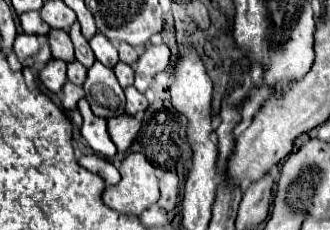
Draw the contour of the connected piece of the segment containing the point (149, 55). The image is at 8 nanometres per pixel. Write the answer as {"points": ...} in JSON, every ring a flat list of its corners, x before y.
{"points":[[147,45,145,51,141,53,141,57,137,59,137,63,133,65,135,69,135,87,145,93,147,87,151,85,153,77,159,71,165,71,169,67,169,47,167,45]]}

